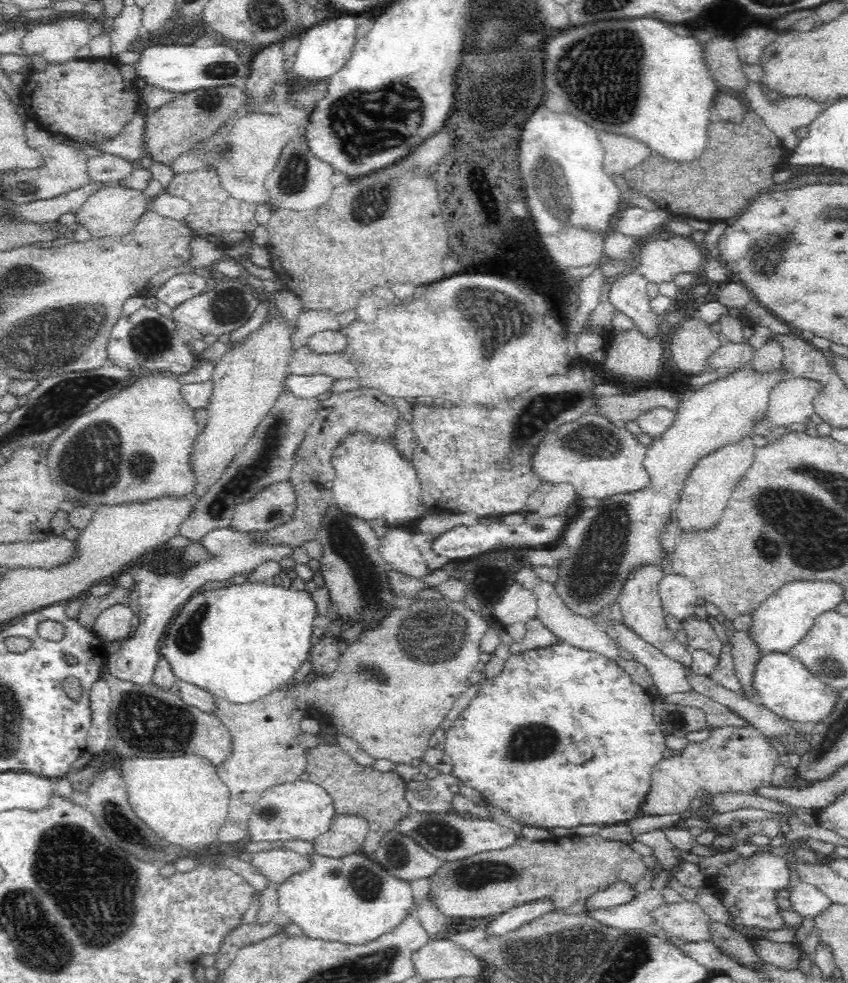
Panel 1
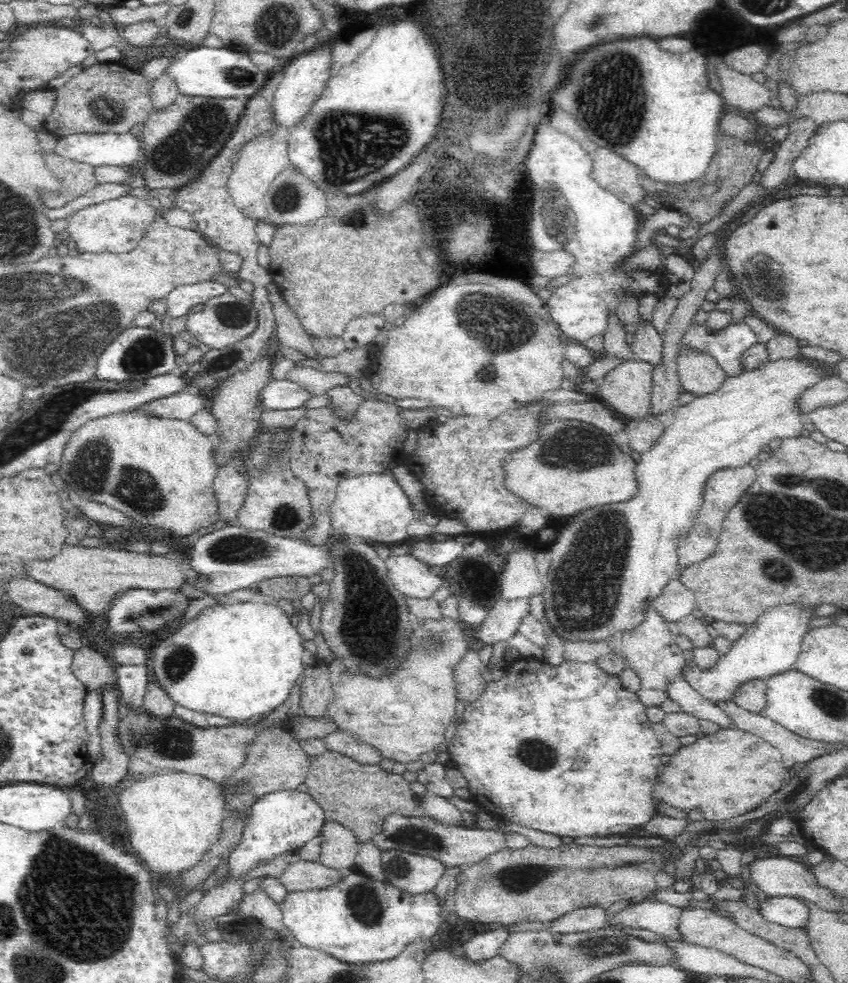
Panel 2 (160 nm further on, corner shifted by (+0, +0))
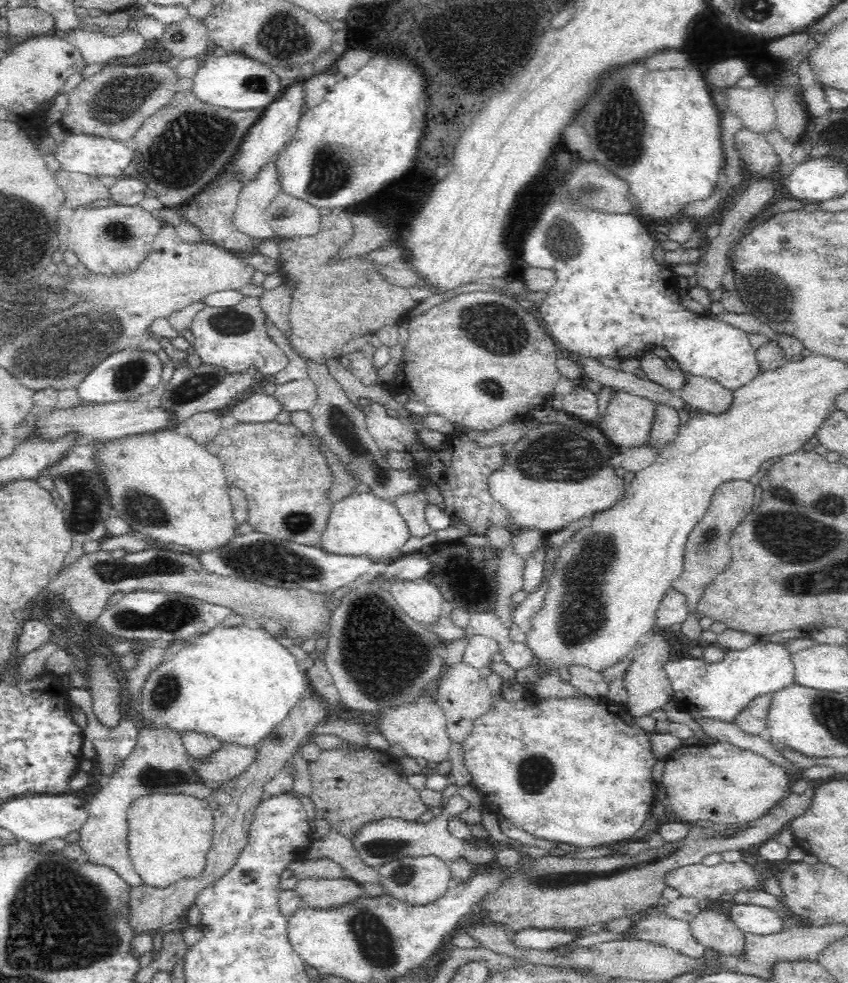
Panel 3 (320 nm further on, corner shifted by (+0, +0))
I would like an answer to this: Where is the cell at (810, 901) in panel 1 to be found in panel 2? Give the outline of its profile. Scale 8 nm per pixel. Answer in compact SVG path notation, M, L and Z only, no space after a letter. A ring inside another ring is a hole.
M767 897L759 901L758 911L764 918L786 927L806 927L810 908L798 897Z

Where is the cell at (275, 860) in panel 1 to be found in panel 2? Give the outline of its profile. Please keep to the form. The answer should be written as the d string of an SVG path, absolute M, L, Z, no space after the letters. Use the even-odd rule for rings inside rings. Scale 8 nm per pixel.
M320 861L290 862L284 868L284 872L278 876L278 880L286 887L286 890L302 890L308 887L327 887L330 883L339 880L339 876L347 873L346 869L334 869L324 866Z

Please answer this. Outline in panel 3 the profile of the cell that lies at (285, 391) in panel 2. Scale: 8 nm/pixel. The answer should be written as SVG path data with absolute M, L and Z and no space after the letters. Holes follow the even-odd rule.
M253 392L247 399L232 404L232 413L238 421L266 422L274 421L276 414L284 410L284 403L276 395L262 392Z

